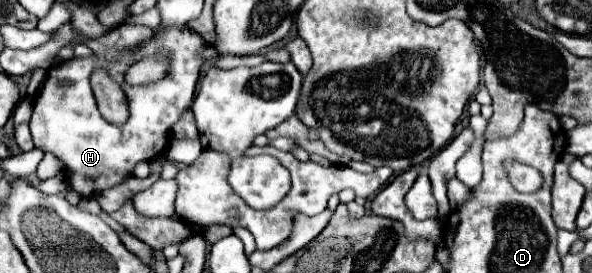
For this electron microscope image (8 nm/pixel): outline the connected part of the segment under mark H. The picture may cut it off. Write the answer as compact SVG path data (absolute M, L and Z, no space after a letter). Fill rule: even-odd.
M185 26L167 30L167 34L159 34L159 30L155 30L155 42L147 42L147 46L143 46L143 54L123 54L119 62L109 62L103 56L71 58L49 70L49 76L35 100L29 126L35 146L45 152L53 152L59 160L63 160L69 174L69 190L77 192L79 196L103 192L129 178L137 162L151 162L165 152L173 124L193 102L199 68L203 64L199 48L203 46L205 42ZM147 54L169 54L169 76L155 82L155 86L129 86L123 78L127 68ZM95 68L107 70L129 100L129 118L119 128L109 124L97 110L89 84L89 76ZM63 80L69 80L71 86L61 86Z

